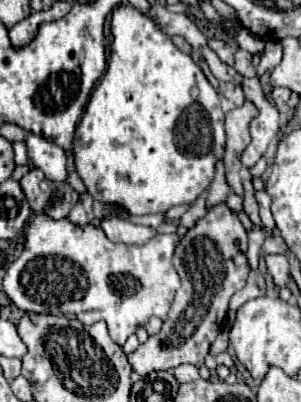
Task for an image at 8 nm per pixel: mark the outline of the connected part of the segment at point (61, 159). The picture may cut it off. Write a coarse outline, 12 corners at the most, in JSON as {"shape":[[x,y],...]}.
{"shape":[[28,133],[30,161],[50,181],[66,181],[68,157],[60,145]]}

